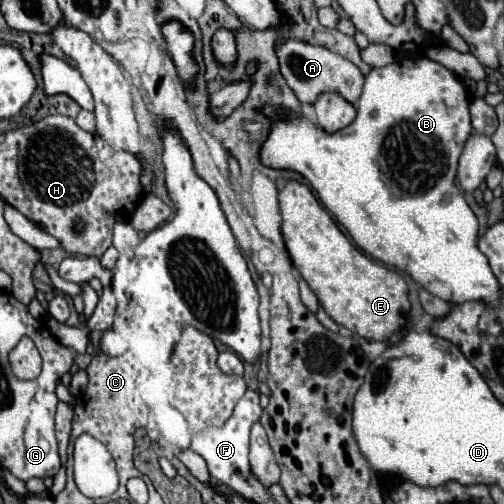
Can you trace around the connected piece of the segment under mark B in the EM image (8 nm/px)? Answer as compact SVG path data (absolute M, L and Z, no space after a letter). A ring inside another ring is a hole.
M401 58L369 72L357 102L355 120L333 134L275 104L263 104L259 112L271 120L271 128L267 140L259 148L259 160L267 168L291 170L307 178L323 206L337 218L353 243L371 258L407 270L417 284L449 304L483 300L491 314L497 314L501 292L487 258L477 248L477 218L453 184L457 160L465 140L473 132L469 124L469 100L469 92L445 66L427 58L419 58L417 62ZM375 110L377 116L371 118L371 112Z

